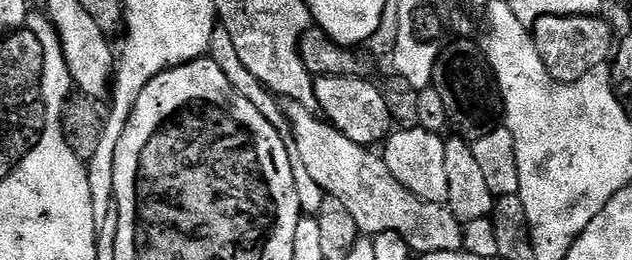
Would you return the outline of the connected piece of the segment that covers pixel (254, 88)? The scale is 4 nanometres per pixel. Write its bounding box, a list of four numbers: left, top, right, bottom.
[209,26,325,218]

